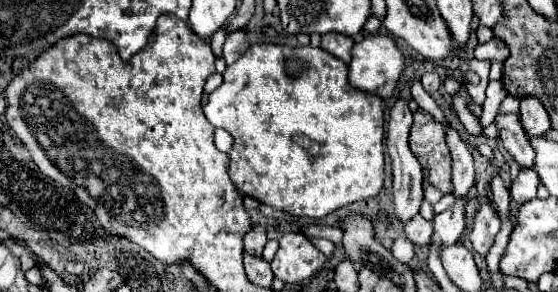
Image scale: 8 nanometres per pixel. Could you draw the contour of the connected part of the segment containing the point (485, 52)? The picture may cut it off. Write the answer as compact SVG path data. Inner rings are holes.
M492 37L492 39L486 41L486 43L476 43L472 55L474 55L476 59L488 59L488 61L504 63L506 57L508 57L508 49L506 49L506 45L504 45L498 37Z

